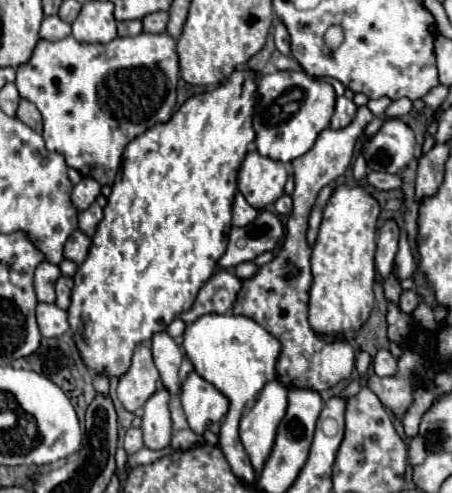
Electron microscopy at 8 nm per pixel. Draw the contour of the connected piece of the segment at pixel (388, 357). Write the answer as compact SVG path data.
M380 349L372 360L374 373L379 377L388 377L396 373L396 359L388 349Z

